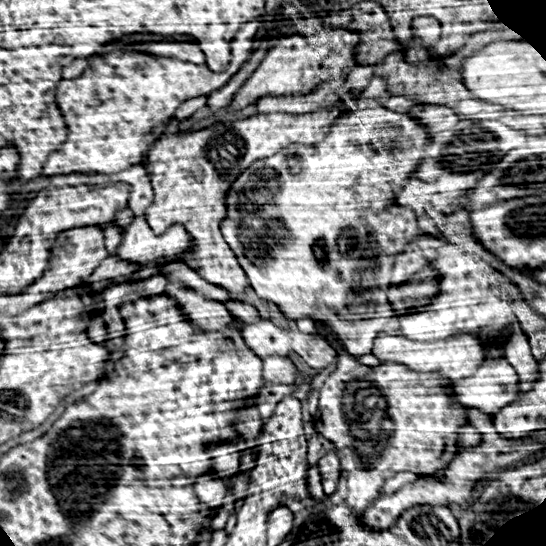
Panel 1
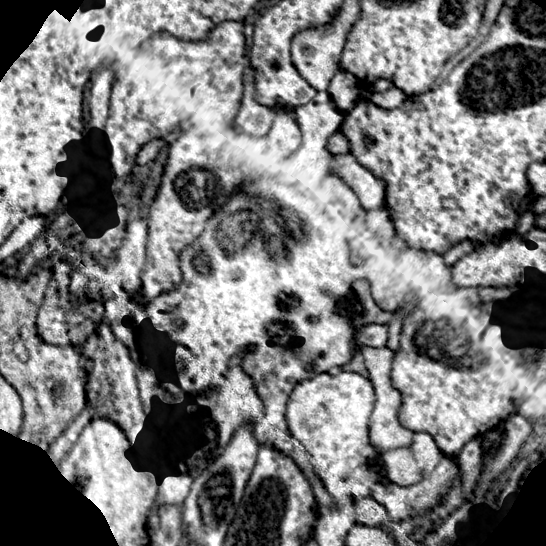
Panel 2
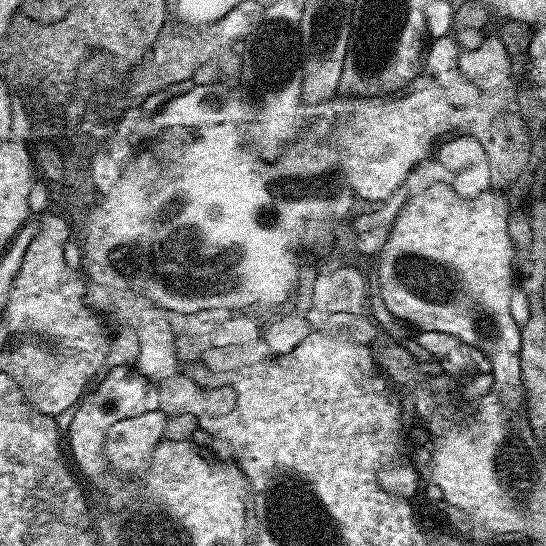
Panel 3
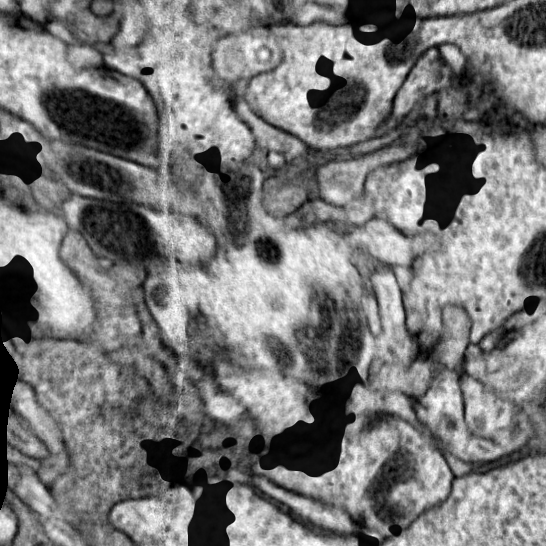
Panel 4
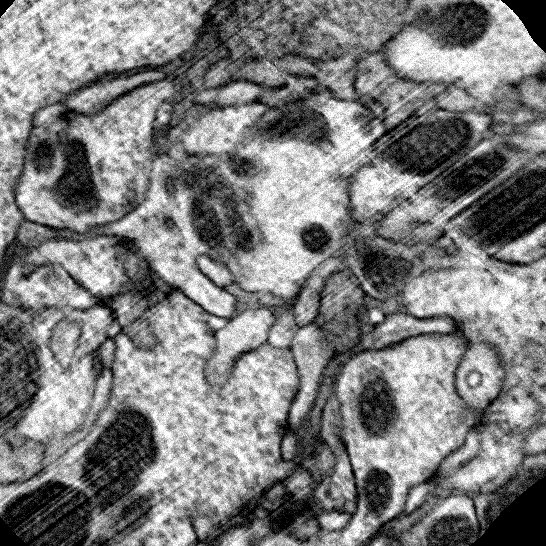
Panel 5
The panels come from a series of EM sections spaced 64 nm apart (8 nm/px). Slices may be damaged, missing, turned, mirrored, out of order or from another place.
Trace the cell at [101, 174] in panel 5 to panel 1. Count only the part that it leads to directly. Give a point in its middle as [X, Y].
[117, 109]

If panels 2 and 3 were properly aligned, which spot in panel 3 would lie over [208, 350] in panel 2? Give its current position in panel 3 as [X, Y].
[236, 134]

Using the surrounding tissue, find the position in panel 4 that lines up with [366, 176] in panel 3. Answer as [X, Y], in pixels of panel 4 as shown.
[232, 150]

